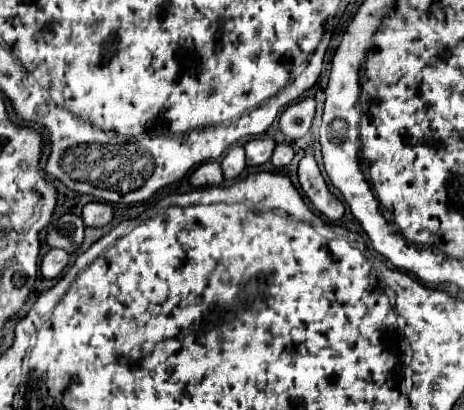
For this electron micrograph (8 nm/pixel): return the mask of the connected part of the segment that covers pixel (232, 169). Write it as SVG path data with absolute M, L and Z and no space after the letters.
M235 146L227 152L227 156L221 160L221 168L223 168L223 176L225 180L233 180L237 178L243 168L245 168L245 152L241 146Z

